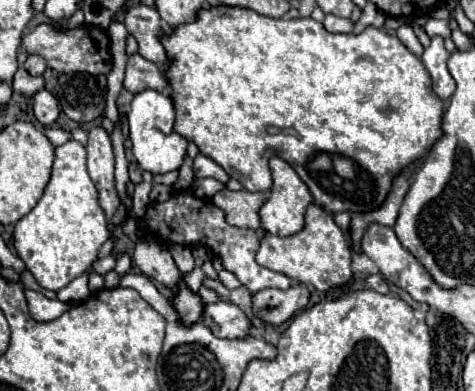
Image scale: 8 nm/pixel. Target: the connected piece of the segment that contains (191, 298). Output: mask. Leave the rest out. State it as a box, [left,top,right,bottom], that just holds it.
[172,285,204,325]

